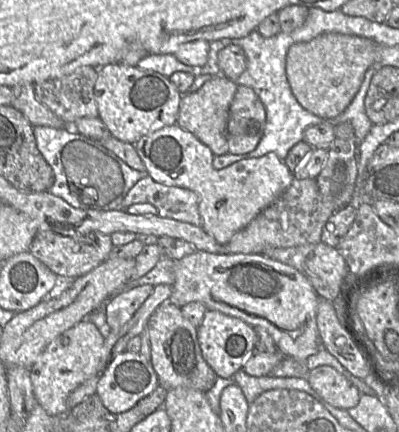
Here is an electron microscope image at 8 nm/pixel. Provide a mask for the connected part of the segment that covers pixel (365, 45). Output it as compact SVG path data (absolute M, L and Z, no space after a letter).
M323 33L307 42L294 43L286 55L286 75L299 104L315 116L333 119L359 91L366 71L377 61L377 44L368 38Z

